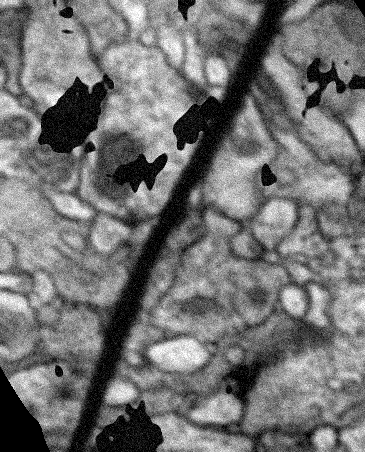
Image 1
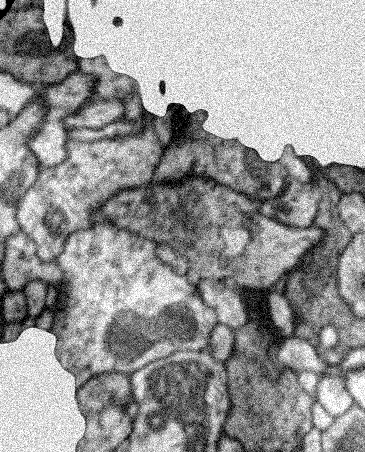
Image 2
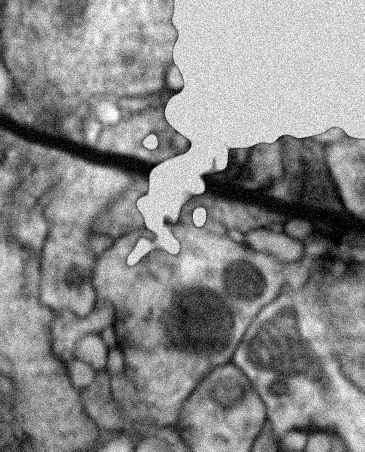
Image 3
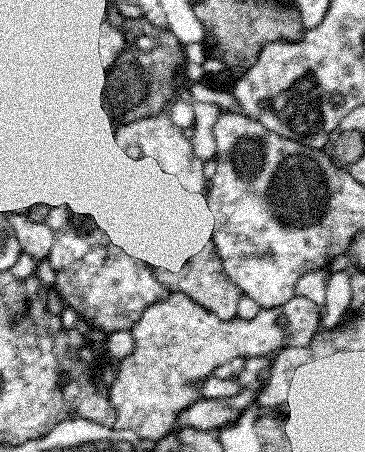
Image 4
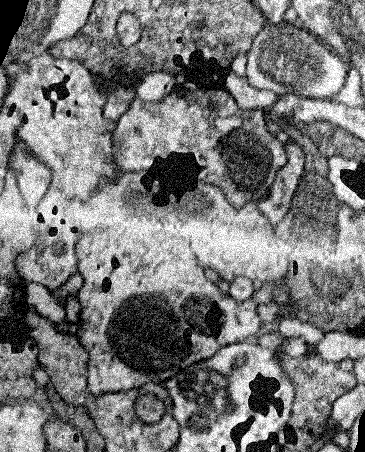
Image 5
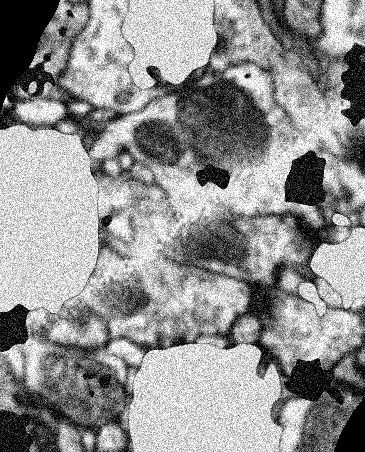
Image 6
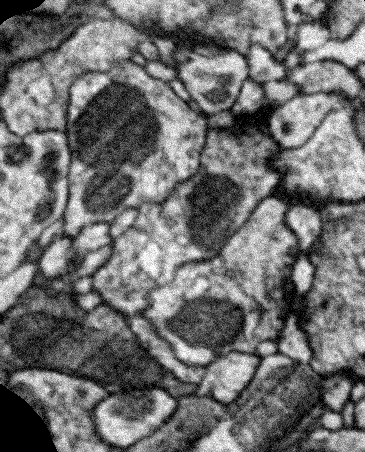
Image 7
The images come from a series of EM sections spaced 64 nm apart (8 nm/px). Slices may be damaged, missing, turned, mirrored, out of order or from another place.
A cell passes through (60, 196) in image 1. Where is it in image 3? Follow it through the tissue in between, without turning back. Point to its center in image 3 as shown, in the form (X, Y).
(296, 274)

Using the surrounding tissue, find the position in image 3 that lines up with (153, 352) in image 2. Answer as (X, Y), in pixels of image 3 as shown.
(239, 323)

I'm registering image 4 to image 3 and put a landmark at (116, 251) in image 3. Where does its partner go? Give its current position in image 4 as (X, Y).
(252, 286)

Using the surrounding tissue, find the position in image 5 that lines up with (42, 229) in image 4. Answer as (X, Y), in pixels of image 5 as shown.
(258, 109)

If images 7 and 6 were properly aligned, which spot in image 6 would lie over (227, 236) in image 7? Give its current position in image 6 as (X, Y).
(197, 262)

